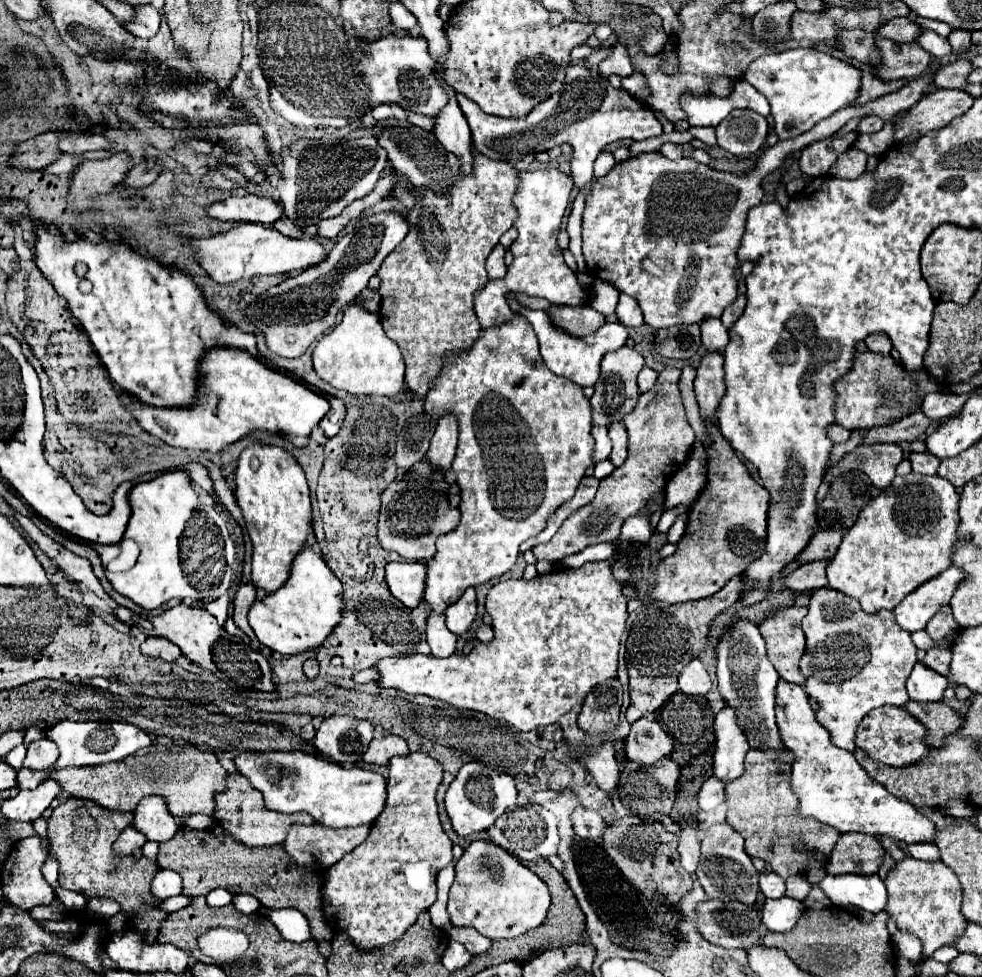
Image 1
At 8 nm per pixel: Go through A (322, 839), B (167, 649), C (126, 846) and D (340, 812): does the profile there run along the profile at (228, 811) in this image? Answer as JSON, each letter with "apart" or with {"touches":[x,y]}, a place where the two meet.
{"A":{"touches":[294,824]},"B":"apart","C":"apart","D":{"touches":[267,805]}}

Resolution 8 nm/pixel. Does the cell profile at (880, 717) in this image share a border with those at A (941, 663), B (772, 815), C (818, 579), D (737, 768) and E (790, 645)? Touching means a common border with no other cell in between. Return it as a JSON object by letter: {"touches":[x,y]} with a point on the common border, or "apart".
{"A":"apart","B":"apart","C":"apart","D":"apart","E":"apart"}

